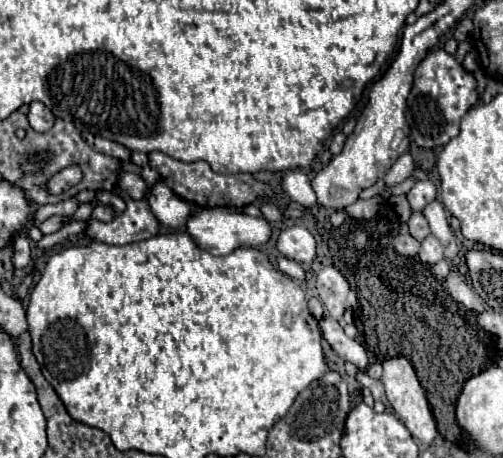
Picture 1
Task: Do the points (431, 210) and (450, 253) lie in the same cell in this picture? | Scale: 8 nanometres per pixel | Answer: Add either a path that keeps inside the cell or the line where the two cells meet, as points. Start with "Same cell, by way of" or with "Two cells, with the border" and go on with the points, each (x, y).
Same cell, by way of (453, 244)

